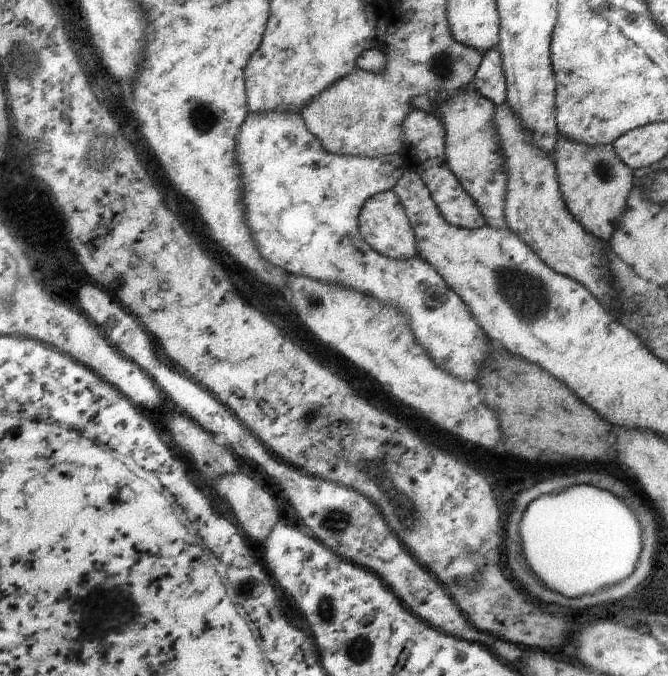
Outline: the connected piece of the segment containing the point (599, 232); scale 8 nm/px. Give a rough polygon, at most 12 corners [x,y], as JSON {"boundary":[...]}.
{"boundary":[[558,134],[566,208],[608,242],[636,180],[610,143]]}

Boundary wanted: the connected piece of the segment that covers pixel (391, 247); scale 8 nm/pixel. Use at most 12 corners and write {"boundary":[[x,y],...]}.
{"boundary":[[393,190],[360,209],[362,238],[400,260],[419,256],[412,227]]}

